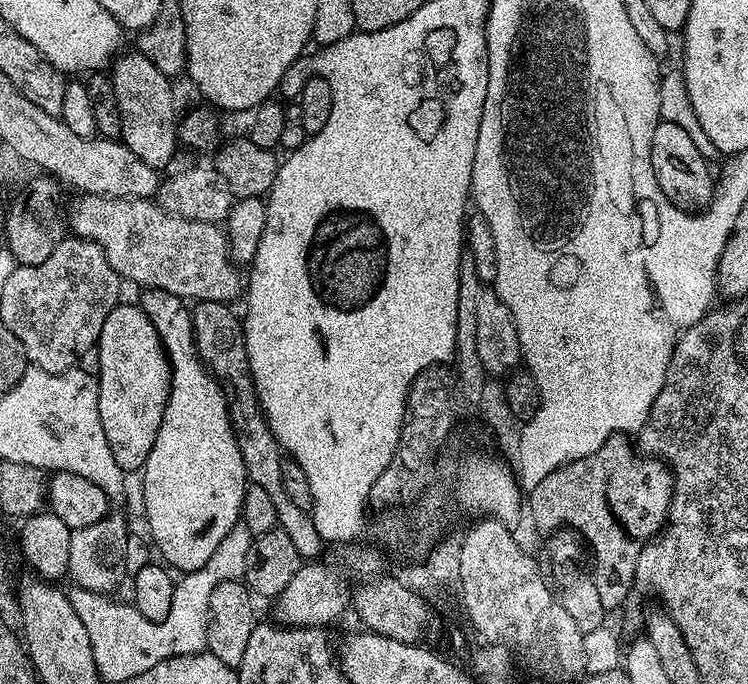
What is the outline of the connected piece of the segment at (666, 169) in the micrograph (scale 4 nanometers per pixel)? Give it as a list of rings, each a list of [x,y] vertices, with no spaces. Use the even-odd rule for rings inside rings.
[[[661,119],[654,130],[648,157],[662,194],[666,194],[666,198],[675,208],[695,214],[708,207],[714,195],[714,176],[712,180],[711,174],[708,173],[709,161],[698,152],[698,147],[694,146],[693,139],[686,130]]]

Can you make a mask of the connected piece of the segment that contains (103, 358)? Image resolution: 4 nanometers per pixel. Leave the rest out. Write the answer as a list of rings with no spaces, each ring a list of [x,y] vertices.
[[[127,302],[117,304],[114,310],[110,310],[106,322],[102,322],[98,351],[100,353],[98,414],[102,418],[102,430],[106,430],[106,442],[110,442],[110,454],[114,454],[114,462],[118,462],[124,473],[139,473],[154,446],[154,438],[158,438],[162,414],[168,405],[172,385],[172,368],[168,365],[168,355],[164,352],[164,344],[160,341],[158,330],[154,330],[147,314],[135,303],[127,304]]]

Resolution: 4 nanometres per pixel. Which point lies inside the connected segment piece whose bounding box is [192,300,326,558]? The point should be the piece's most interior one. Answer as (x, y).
(219, 334)

